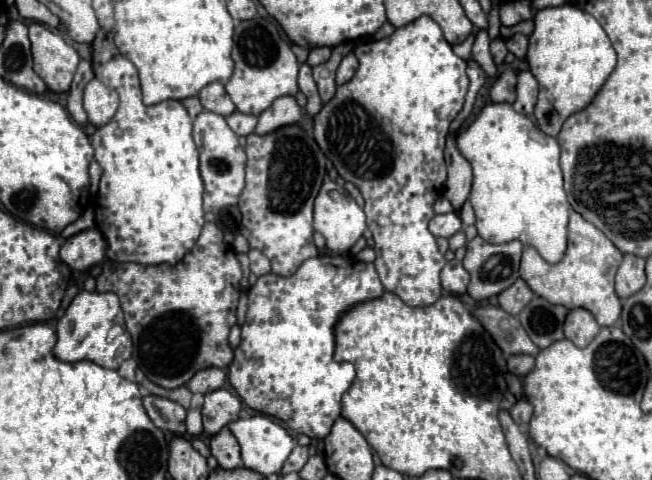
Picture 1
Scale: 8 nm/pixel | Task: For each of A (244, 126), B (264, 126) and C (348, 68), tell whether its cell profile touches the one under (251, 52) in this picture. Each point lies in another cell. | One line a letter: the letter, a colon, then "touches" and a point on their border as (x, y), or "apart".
A: touches (246, 113)
B: touches (274, 101)
C: apart

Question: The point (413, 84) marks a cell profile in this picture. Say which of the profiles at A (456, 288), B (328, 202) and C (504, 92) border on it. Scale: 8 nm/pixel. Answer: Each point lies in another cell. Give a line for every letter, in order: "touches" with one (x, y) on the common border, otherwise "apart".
A: touches (440, 278)
B: touches (365, 215)
C: apart

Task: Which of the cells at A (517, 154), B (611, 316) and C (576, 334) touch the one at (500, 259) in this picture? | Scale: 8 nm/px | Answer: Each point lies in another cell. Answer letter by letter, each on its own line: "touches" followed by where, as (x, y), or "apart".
A: touches (501, 243)
B: touches (520, 261)
C: apart

